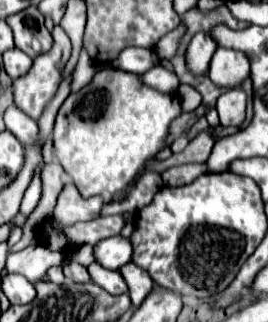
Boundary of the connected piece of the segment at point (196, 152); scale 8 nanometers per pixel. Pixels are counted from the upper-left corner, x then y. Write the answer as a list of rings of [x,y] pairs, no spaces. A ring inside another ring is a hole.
[[[206,129],[196,139],[192,139],[190,145],[182,153],[172,155],[166,161],[150,161],[148,167],[162,173],[162,171],[166,171],[168,167],[174,167],[174,165],[182,165],[182,163],[204,163],[204,161],[208,161],[210,153],[212,153],[212,147],[214,147],[214,139],[210,137],[210,131],[212,129]]]

